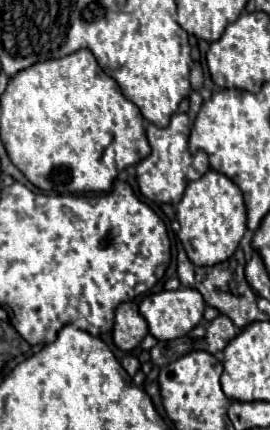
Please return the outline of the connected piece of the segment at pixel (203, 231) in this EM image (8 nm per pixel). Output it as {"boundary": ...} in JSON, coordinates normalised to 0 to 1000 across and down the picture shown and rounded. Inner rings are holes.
{"boundary":[[[774,395],[737,419],[693,428],[670,470],[656,474],[656,512],[670,521],[663,558],[700,605],[722,619],[796,619],[870,591],[885,558],[915,535],[900,451],[833,405]]]}

